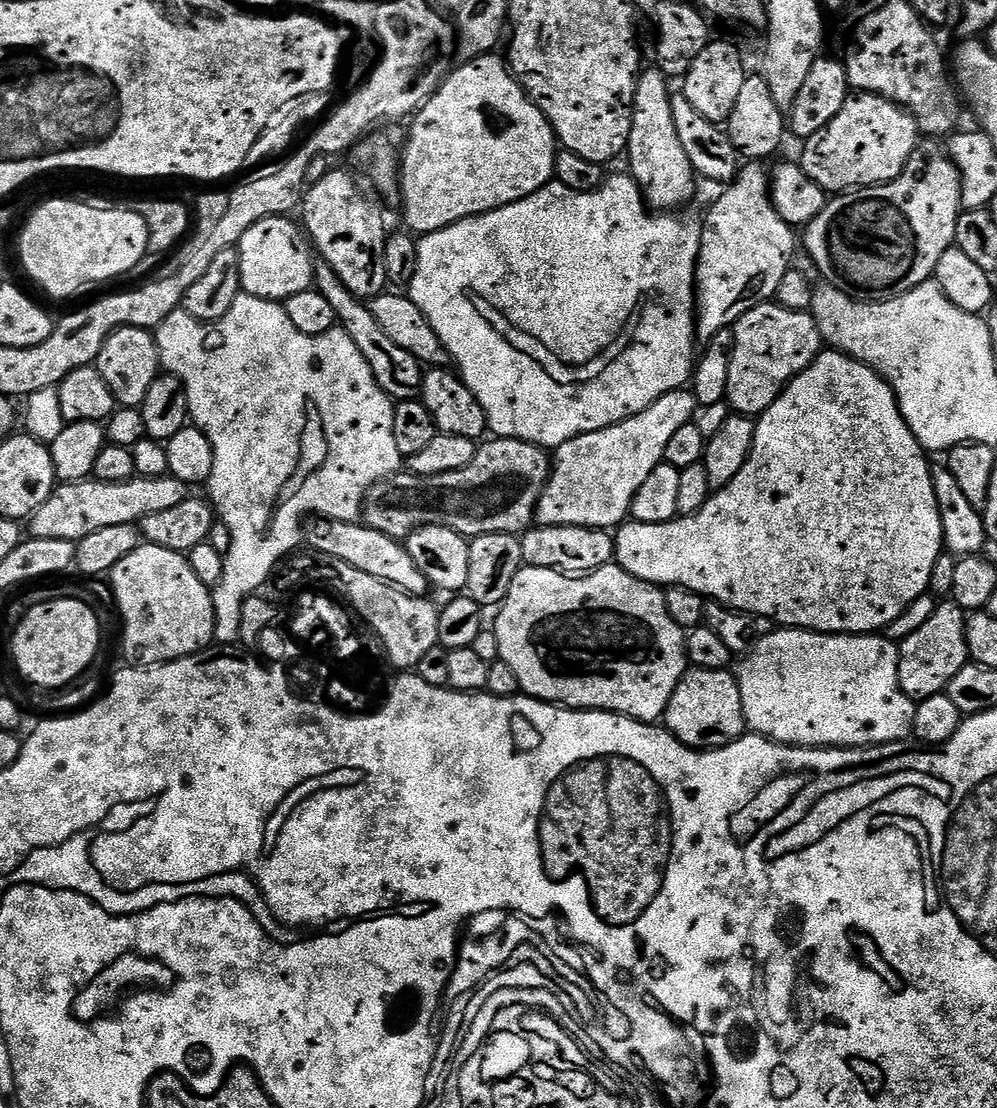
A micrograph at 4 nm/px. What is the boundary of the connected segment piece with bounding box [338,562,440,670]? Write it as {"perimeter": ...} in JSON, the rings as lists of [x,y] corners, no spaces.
{"perimeter":[[[341,562],[339,576],[344,580],[343,595],[352,603],[351,611],[365,625],[376,631],[378,639],[388,651],[388,660],[396,670],[412,670],[431,648],[438,644],[438,618],[440,608],[431,604],[431,599],[411,596],[401,588],[374,578],[374,574],[365,574],[363,570],[354,570],[350,562]]]}

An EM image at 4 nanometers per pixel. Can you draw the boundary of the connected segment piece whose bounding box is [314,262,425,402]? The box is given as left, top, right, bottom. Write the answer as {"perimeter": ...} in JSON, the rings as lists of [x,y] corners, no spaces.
{"perimeter":[[[320,262],[315,265],[314,288],[315,291],[324,295],[326,302],[330,302],[330,306],[334,306],[338,327],[347,334],[350,342],[354,342],[354,346],[358,346],[358,351],[362,354],[362,358],[366,358],[381,390],[396,402],[417,399],[425,374],[419,358],[408,353],[407,350],[402,350],[402,346],[396,345],[382,331],[382,326],[378,326],[374,314],[370,314],[368,304],[345,286],[342,278],[338,278],[338,274],[334,274],[334,270],[329,264]]]}

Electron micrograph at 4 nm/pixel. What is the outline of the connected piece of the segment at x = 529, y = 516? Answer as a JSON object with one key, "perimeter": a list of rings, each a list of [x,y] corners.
{"perimeter":[[[489,439],[489,444],[481,443],[476,450],[472,464],[462,470],[454,470],[450,474],[434,474],[433,476],[416,476],[414,473],[401,470],[394,476],[379,480],[364,496],[362,520],[367,527],[378,530],[390,538],[401,542],[421,526],[446,526],[465,538],[482,534],[498,534],[511,532],[523,534],[533,527],[536,518],[536,503],[548,484],[550,456],[539,444],[531,444],[525,440]]]}

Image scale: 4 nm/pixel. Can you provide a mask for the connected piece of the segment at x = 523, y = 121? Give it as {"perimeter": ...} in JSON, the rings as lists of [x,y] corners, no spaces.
{"perimeter":[[[485,54],[475,58],[465,59],[464,64],[460,64],[444,81],[440,84],[440,89],[432,97],[425,99],[421,103],[418,111],[411,117],[412,125],[408,128],[408,141],[402,144],[402,163],[400,175],[398,177],[398,196],[404,199],[404,220],[409,229],[416,234],[427,234],[437,232],[451,224],[462,222],[471,216],[481,216],[495,208],[501,208],[507,204],[518,202],[530,194],[534,194],[539,188],[544,188],[556,175],[556,153],[558,151],[558,141],[556,133],[552,131],[550,122],[534,106],[534,102],[527,96],[515,76],[512,75],[507,63],[500,60],[496,54]]]}

